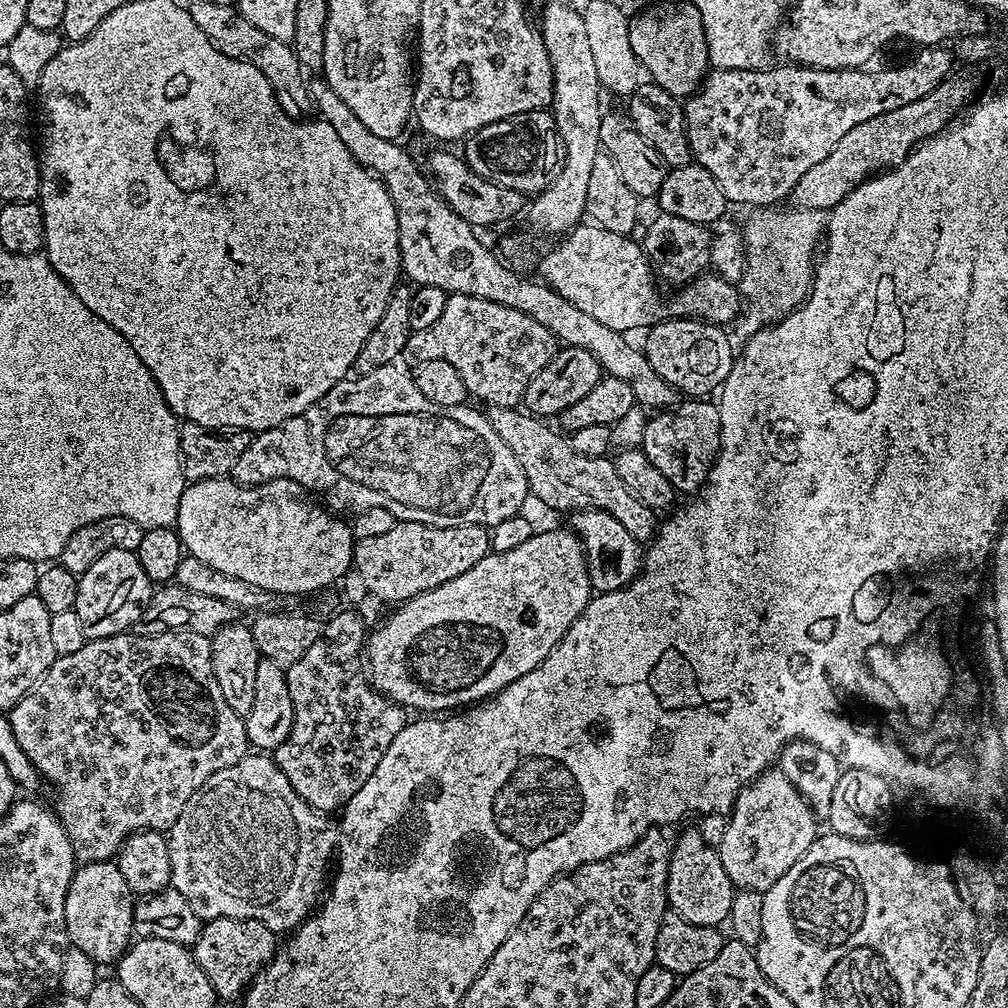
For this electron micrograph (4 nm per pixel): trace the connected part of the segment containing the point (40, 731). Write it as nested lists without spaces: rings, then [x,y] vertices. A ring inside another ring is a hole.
[[[131,631],[118,636],[89,640],[75,654],[57,656],[55,662],[46,670],[46,674],[26,695],[20,699],[12,711],[7,713],[10,728],[17,738],[19,746],[26,757],[40,772],[45,781],[52,783],[56,791],[56,808],[54,815],[70,838],[72,852],[80,864],[93,864],[99,860],[112,860],[123,846],[128,836],[144,829],[168,830],[186,806],[190,798],[218,770],[234,766],[241,758],[249,755],[250,745],[241,716],[234,714],[222,698],[218,678],[214,678],[212,669],[212,641],[202,634],[189,632],[167,632],[157,636],[138,636]]]

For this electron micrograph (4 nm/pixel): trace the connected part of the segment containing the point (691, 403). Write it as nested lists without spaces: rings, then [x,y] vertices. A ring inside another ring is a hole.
[[[688,398],[674,410],[660,410],[647,421],[642,450],[677,493],[695,494],[704,486],[708,471],[720,453],[720,409],[708,398]]]

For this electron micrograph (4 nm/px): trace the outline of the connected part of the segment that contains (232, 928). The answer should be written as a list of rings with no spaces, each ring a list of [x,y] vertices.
[[[223,916],[217,920],[207,921],[201,927],[200,937],[194,945],[194,955],[206,978],[210,978],[210,986],[216,991],[217,997],[221,1001],[239,1001],[248,985],[275,956],[277,947],[277,933],[269,930],[262,922]]]

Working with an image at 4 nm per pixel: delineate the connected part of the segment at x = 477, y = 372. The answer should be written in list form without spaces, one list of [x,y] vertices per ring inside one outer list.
[[[454,292],[434,326],[426,326],[426,330],[408,337],[402,360],[408,366],[435,360],[450,362],[462,374],[469,397],[477,396],[488,406],[514,408],[523,401],[526,386],[552,361],[557,348],[558,341],[552,332],[522,310]]]

